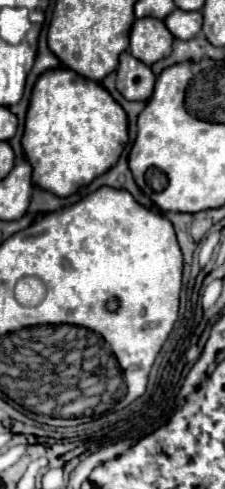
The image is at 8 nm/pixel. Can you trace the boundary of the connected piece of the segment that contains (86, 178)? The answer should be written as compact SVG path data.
M53 68L43 72L35 82L21 142L25 156L33 166L33 182L55 196L71 196L81 186L91 184L93 178L105 174L119 160L125 144L129 142L127 114L99 82L83 78L69 68Z

